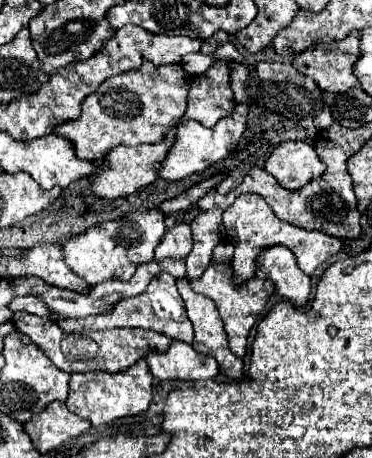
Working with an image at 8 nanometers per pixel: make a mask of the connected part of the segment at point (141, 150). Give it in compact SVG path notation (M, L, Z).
M171 129L171 133L167 135L167 141L159 143L159 145L139 145L139 147L119 145L117 149L107 151L107 155L103 159L95 161L97 171L87 177L89 191L101 199L117 199L117 197L127 197L127 195L135 193L139 187L153 183L157 179L157 169L163 161L163 155L171 147L173 139L175 139L175 129Z

